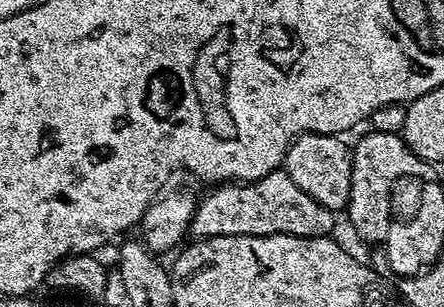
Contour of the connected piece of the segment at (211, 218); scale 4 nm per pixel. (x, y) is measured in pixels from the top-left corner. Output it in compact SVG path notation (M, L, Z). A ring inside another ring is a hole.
M280 169L252 183L234 181L216 186L207 196L198 200L189 231L196 240L212 239L222 235L296 235L312 239L330 236L335 227L336 212L317 205L309 193L293 185L293 177Z

